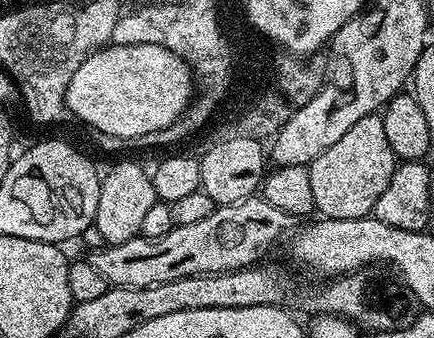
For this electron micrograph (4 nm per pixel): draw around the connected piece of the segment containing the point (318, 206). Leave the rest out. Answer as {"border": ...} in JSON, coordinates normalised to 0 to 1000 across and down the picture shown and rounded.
{"border":[[[871,337],[839,343],[839,355],[802,379],[802,393],[783,402],[765,438],[737,450],[737,462],[714,482],[726,624],[747,645],[841,645],[859,636],[866,592],[876,592],[885,556],[894,556],[910,488],[912,470],[903,438],[894,438],[894,402],[878,346]]]}

